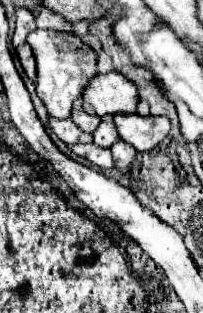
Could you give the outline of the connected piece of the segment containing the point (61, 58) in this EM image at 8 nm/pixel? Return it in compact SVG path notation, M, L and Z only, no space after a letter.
M36 30L34 34L28 36L28 44L34 52L38 68L38 84L36 84L38 98L44 102L50 116L68 118L74 100L82 96L88 82L98 74L96 50L84 44L74 34L54 32L54 30Z

